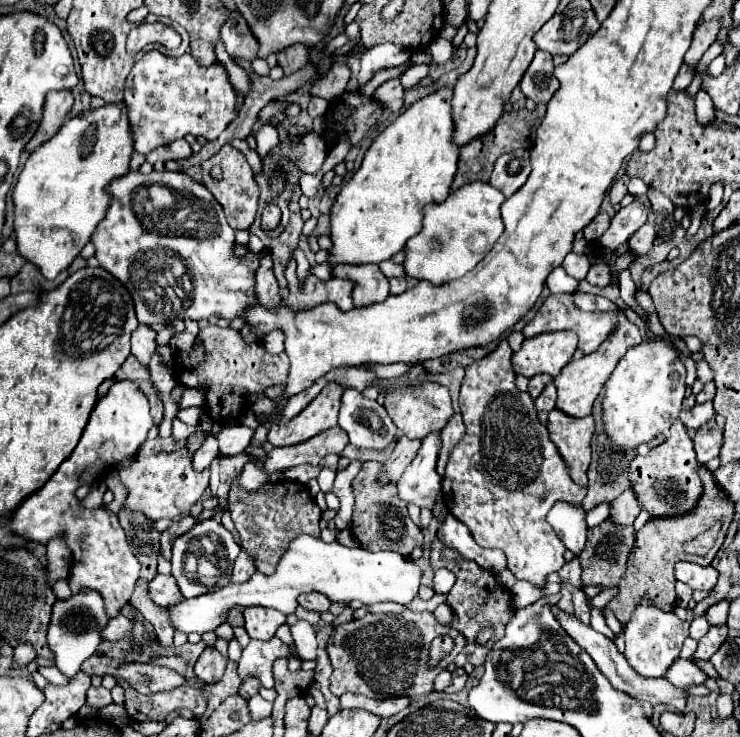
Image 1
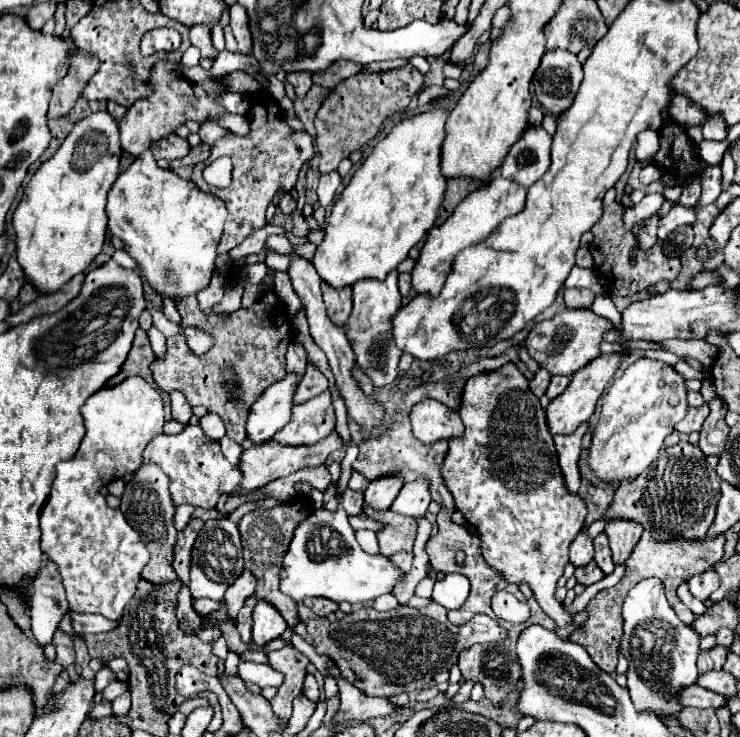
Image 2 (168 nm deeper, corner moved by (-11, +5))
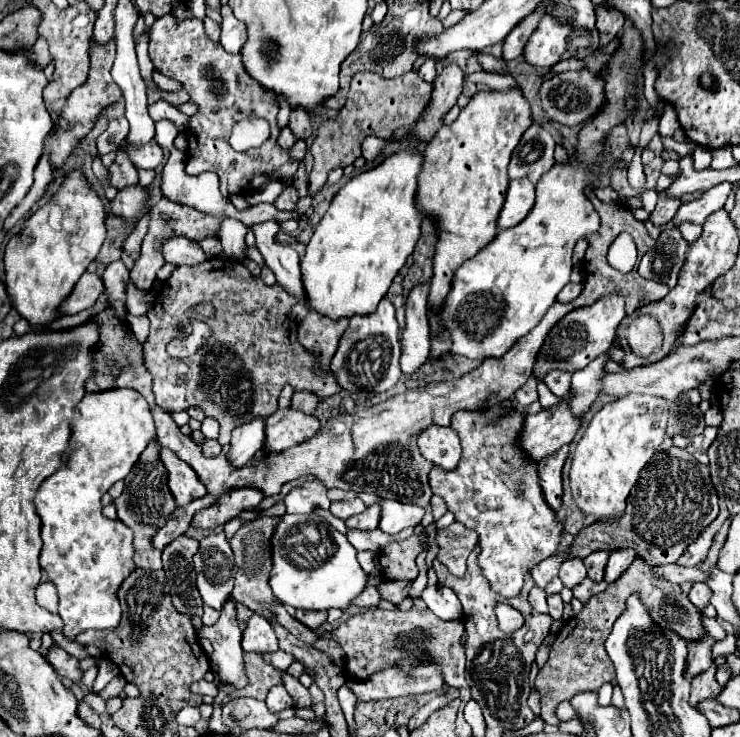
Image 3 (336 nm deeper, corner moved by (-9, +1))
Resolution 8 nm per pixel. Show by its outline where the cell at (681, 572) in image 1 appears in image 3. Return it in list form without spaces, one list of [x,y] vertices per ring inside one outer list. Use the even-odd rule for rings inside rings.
[[[696,582],[696,584],[692,586],[690,594],[688,594],[690,602],[692,602],[696,608],[700,608],[700,610],[710,602],[710,596],[712,596],[712,592],[710,592],[710,588],[708,588],[704,582]]]

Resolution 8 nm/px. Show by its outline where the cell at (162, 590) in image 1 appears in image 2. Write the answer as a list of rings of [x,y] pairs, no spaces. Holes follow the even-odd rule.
[[[194,598],[192,600],[192,604],[194,604],[194,610],[198,612],[198,614],[210,614],[212,610],[218,610],[218,602],[214,602],[214,600],[210,600],[210,598]]]

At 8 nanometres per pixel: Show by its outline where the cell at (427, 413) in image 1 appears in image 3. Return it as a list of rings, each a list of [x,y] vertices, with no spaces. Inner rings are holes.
[[[432,426],[418,436],[418,448],[426,460],[430,460],[434,466],[442,470],[454,470],[460,462],[460,444],[458,434],[452,428],[444,426]]]

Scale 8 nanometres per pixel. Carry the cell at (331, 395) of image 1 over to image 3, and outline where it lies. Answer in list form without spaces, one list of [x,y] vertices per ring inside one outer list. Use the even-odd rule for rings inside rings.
[[[286,408],[276,410],[266,418],[266,440],[264,450],[280,452],[294,444],[302,444],[310,436],[314,436],[320,428],[320,422],[314,416],[302,414],[298,410]]]

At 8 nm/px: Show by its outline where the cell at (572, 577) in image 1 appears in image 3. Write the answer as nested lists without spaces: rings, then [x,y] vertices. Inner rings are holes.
[[[584,578],[582,580],[582,584],[578,584],[578,588],[574,588],[572,592],[574,592],[574,598],[576,600],[580,600],[582,604],[586,604],[594,594],[598,594],[598,592],[604,592],[604,588],[606,588],[608,584],[602,580],[602,582],[594,582],[594,580],[588,580],[588,578]]]

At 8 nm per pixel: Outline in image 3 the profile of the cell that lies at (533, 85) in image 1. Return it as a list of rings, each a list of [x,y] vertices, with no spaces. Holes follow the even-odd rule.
[[[578,70],[578,72],[562,72],[558,76],[552,76],[544,80],[540,88],[540,98],[542,98],[542,108],[546,110],[550,120],[556,120],[566,126],[576,126],[586,122],[586,118],[594,116],[598,108],[606,104],[606,94],[604,94],[604,78],[598,72],[590,70]]]

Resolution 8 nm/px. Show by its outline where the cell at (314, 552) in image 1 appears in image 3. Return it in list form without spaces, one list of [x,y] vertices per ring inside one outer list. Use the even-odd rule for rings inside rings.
[[[284,514],[274,528],[270,542],[270,588],[282,604],[304,610],[344,610],[366,586],[366,574],[356,560],[356,548],[344,534],[316,514]]]

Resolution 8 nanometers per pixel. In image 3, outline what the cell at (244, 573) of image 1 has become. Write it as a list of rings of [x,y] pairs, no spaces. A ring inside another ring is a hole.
[[[230,600],[218,618],[214,626],[202,626],[198,632],[198,638],[210,640],[214,652],[210,656],[212,660],[212,672],[218,674],[218,682],[234,688],[244,688],[248,684],[244,662],[242,662],[242,632],[236,622],[236,602]]]

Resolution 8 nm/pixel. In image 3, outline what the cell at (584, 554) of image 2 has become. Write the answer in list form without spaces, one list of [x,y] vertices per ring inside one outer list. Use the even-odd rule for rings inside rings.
[[[566,560],[566,562],[562,562],[558,576],[560,576],[564,588],[572,590],[586,578],[586,568],[584,568],[582,560]]]

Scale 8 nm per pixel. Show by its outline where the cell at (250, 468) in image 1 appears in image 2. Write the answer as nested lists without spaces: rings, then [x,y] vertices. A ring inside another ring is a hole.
[[[186,426],[176,436],[160,434],[156,436],[142,454],[142,464],[160,466],[170,478],[170,496],[176,506],[192,504],[200,508],[216,508],[218,496],[222,492],[232,492],[234,486],[240,486],[242,472],[234,468],[222,454],[220,444],[210,440],[200,426]]]

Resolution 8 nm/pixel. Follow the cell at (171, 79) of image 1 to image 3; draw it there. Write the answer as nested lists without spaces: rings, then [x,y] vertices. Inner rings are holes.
[[[122,150],[116,152],[116,160],[108,166],[108,172],[110,172],[110,178],[108,178],[110,184],[118,190],[138,182],[138,170],[134,168],[134,164],[130,164],[130,158]]]

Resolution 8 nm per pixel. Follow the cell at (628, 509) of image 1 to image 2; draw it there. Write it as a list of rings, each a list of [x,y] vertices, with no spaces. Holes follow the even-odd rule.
[[[612,518],[606,522],[606,534],[610,540],[610,550],[614,556],[614,564],[624,562],[632,548],[636,546],[636,542],[640,540],[642,534],[642,526],[636,520],[626,520],[626,518]]]

